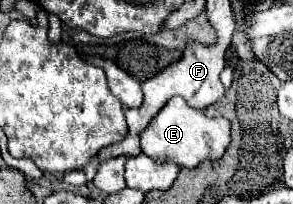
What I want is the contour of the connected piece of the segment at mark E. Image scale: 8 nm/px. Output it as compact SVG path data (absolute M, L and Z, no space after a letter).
M175 97L171 99L171 103L167 103L167 107L163 107L163 111L159 111L159 115L141 133L141 149L151 159L167 159L167 163L175 163L177 167L195 169L205 159L217 163L223 157L227 145L231 143L229 127L229 119L207 117L205 111L193 109L181 97Z

